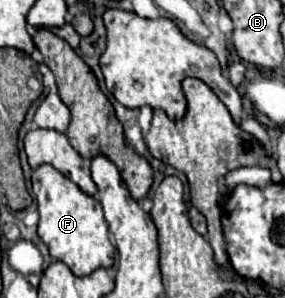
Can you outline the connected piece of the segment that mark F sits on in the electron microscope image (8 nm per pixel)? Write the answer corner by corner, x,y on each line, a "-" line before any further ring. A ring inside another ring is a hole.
39,165
33,171
31,181
41,215
39,237
49,247
51,257
67,263
75,275
89,275
99,267
111,267
115,249
109,241
109,227
99,201
83,193
69,177
65,177
53,165

